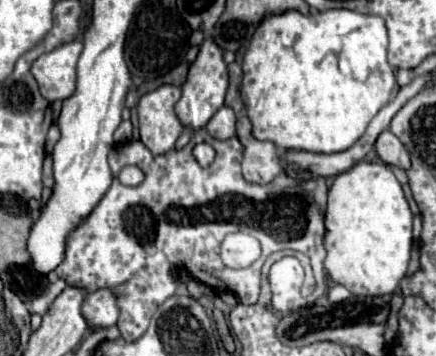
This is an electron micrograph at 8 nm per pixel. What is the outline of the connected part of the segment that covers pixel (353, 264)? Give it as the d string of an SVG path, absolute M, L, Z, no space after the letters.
M359 161L353 169L335 177L329 189L329 205L325 213L327 225L327 259L325 269L329 277L345 285L353 295L391 295L407 273L411 245L413 245L413 213L405 199L403 187L385 163Z

